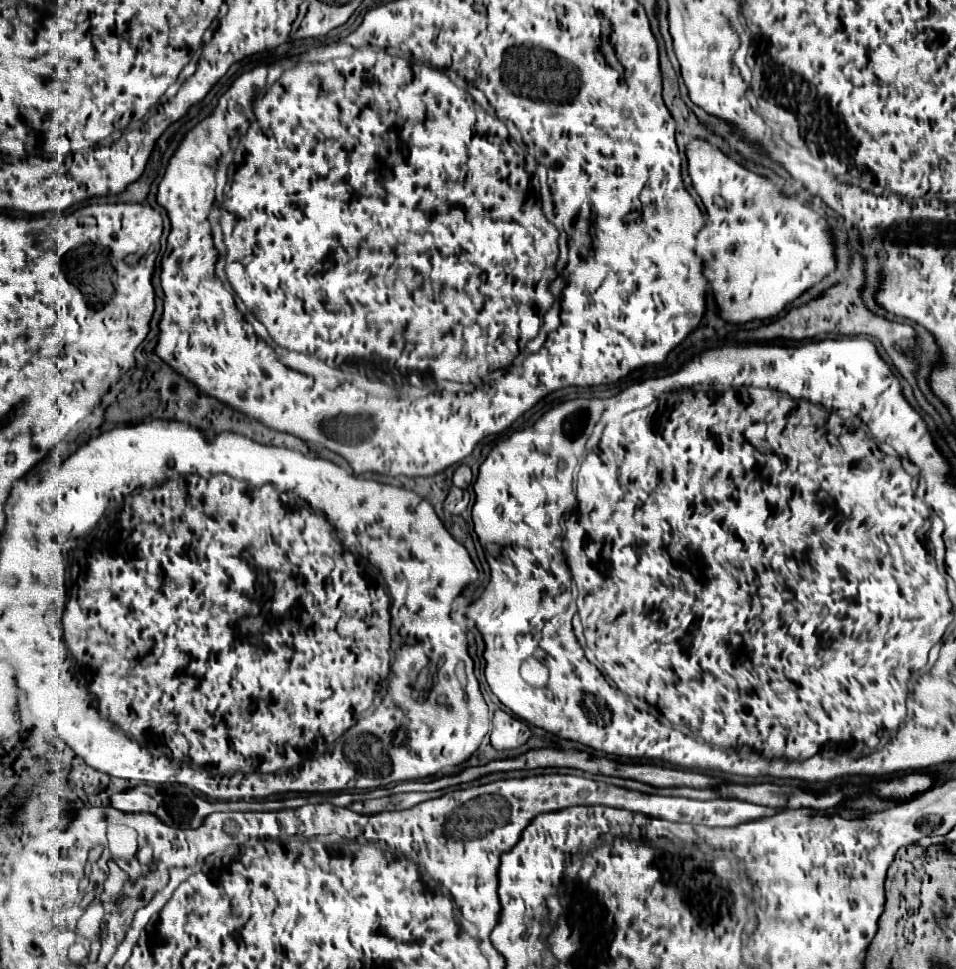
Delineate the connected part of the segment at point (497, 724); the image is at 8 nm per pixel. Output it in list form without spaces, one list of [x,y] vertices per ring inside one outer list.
[[[502,709],[494,711],[492,731],[490,731],[490,741],[494,749],[504,751],[504,749],[520,747],[528,741],[528,737],[530,737],[530,729],[522,719],[516,719],[514,715]]]

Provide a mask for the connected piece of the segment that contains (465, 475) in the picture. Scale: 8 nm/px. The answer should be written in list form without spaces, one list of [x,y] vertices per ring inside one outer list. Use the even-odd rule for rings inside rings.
[[[460,465],[456,471],[454,471],[454,485],[456,487],[462,487],[462,489],[468,489],[472,483],[472,471],[468,465]]]

